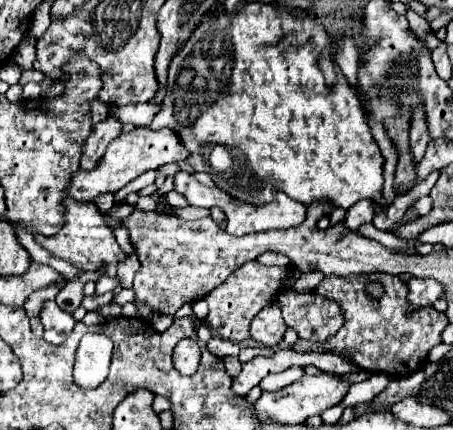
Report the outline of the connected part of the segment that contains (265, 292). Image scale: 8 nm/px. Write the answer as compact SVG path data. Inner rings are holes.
M257 260L243 264L241 268L237 268L225 284L221 284L221 288L215 288L213 292L209 292L205 296L207 304L209 304L209 316L207 316L207 324L213 328L213 332L221 338L233 340L233 342L243 342L249 340L249 326L253 316L257 316L261 312L261 308L265 308L267 304L273 304L279 288L287 276L289 268L279 268L279 266L263 266Z

